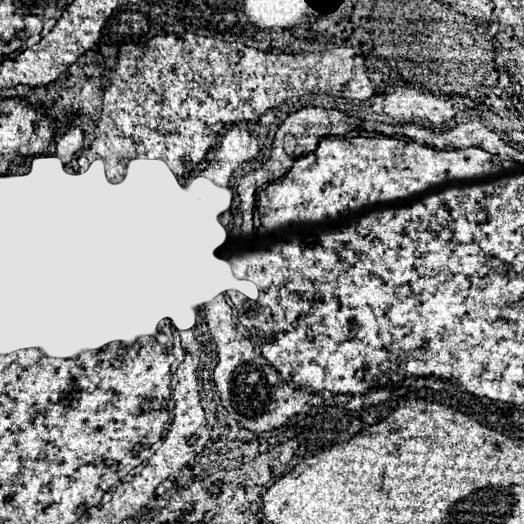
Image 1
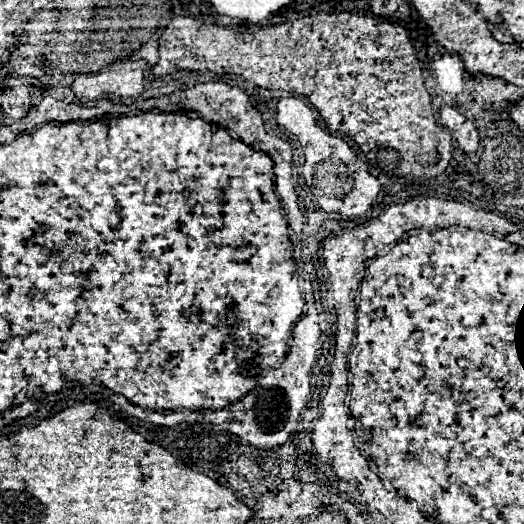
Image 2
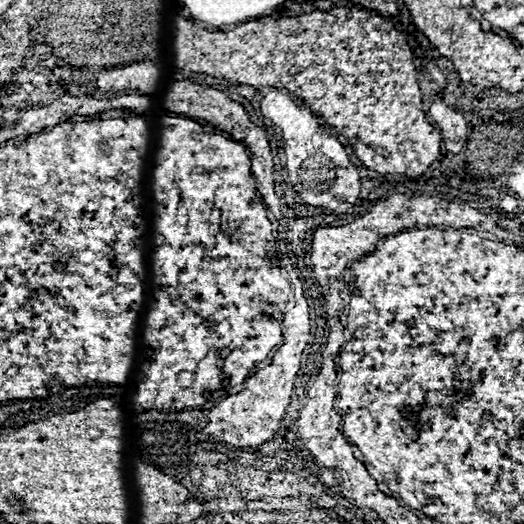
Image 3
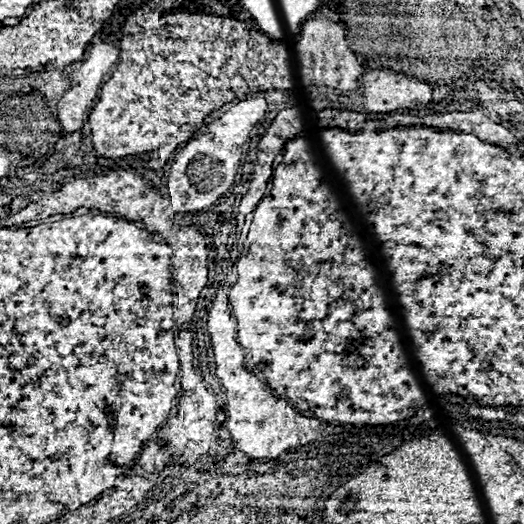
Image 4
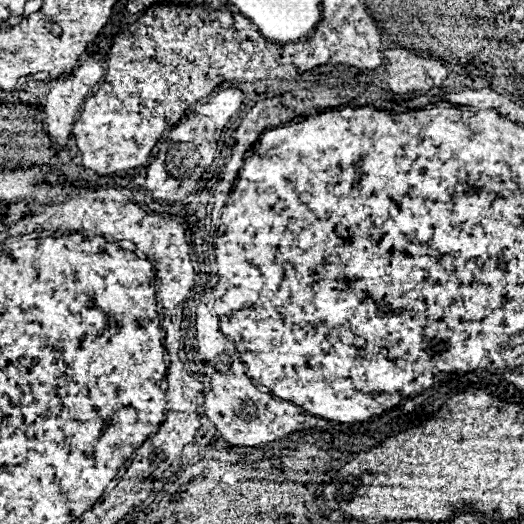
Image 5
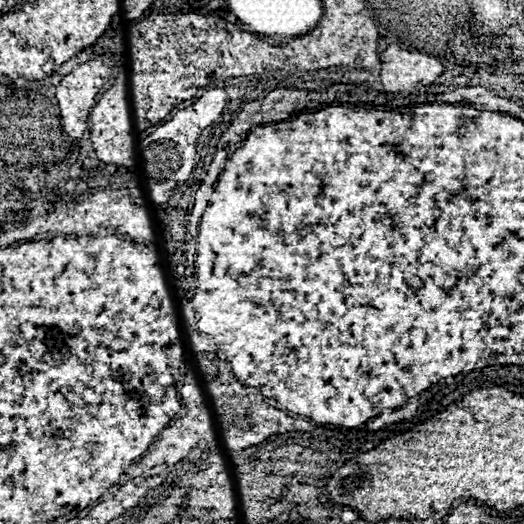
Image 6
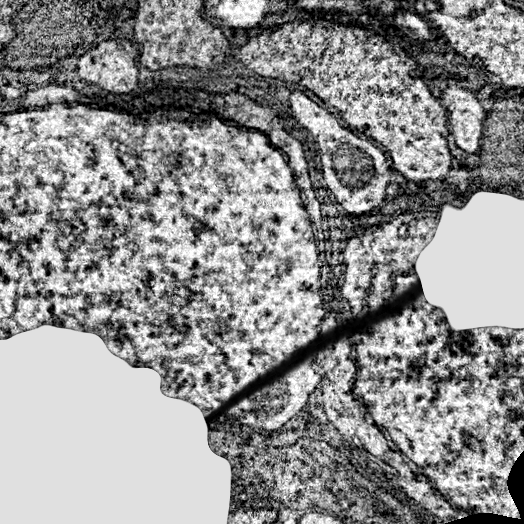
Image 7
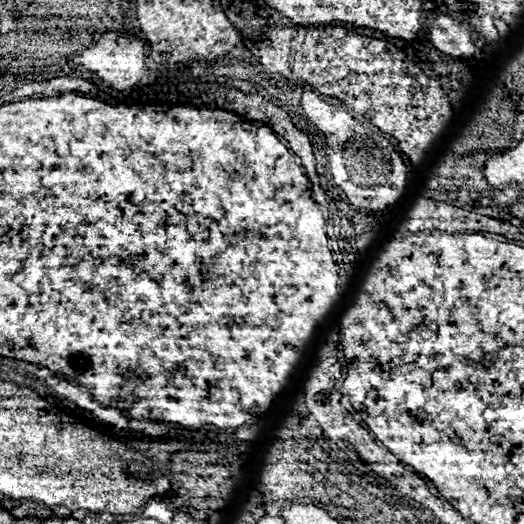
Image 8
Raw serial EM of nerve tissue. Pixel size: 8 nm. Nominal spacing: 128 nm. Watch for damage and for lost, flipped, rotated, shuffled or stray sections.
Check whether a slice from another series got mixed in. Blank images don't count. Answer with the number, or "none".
none

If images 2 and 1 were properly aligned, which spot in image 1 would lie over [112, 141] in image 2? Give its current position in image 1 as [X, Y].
[415, 160]

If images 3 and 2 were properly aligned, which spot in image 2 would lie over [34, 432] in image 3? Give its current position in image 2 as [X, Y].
[17, 431]

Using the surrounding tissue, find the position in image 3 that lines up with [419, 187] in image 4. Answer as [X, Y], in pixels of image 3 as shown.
[105, 167]

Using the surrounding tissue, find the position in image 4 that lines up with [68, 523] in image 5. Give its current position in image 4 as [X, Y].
[76, 507]

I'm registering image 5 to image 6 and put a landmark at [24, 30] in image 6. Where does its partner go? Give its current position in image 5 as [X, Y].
[14, 32]

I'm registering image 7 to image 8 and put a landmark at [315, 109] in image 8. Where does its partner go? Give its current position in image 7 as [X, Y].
[304, 108]

